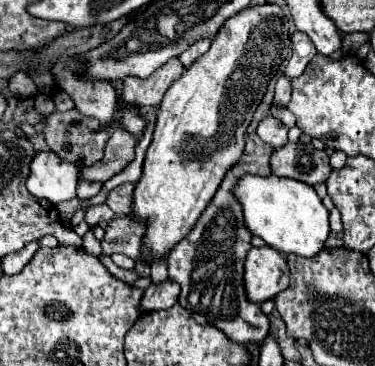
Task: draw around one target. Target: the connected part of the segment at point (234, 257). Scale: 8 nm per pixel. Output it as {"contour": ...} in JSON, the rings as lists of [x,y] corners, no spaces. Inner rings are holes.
{"contour":[[[248,133],[240,161],[228,169],[216,195],[212,197],[210,205],[204,209],[196,225],[190,229],[188,237],[174,245],[172,253],[168,255],[168,277],[182,287],[178,303],[186,307],[196,321],[202,319],[204,323],[216,325],[232,341],[242,343],[244,347],[250,341],[260,343],[268,335],[268,317],[260,311],[260,305],[248,301],[244,293],[244,257],[250,251],[252,235],[248,233],[248,229],[244,229],[242,209],[240,203],[232,197],[232,187],[244,173],[270,175],[270,155],[272,149],[268,147],[268,143],[264,143],[256,133]]]}

